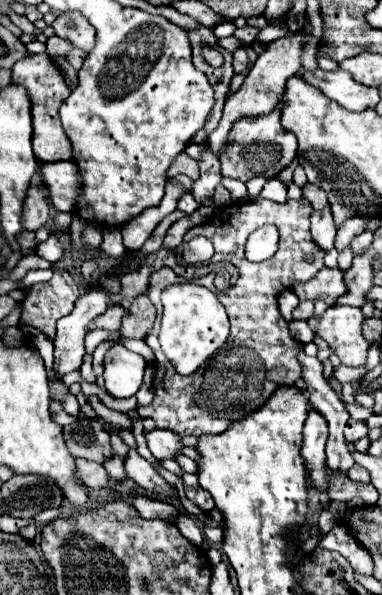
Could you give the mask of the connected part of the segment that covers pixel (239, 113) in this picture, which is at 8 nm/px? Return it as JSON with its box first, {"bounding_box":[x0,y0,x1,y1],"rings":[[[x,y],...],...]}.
{"bounding_box":[186,32,306,160],"rings":[[[294,32],[294,34],[288,34],[284,38],[278,38],[274,40],[272,44],[266,44],[264,52],[258,56],[258,60],[254,62],[254,66],[250,68],[250,72],[246,74],[240,90],[232,96],[228,96],[226,104],[224,104],[224,112],[222,112],[222,120],[218,124],[218,128],[214,132],[208,134],[208,140],[206,144],[190,144],[186,148],[186,154],[194,160],[200,160],[202,158],[202,152],[204,150],[210,150],[214,152],[216,156],[220,156],[222,148],[228,144],[228,134],[234,126],[236,120],[240,118],[256,118],[256,116],[264,116],[268,112],[274,110],[276,102],[280,100],[280,94],[284,92],[284,84],[290,76],[294,76],[296,72],[300,72],[302,68],[302,50],[304,50],[304,38],[306,38],[306,32]]]}

